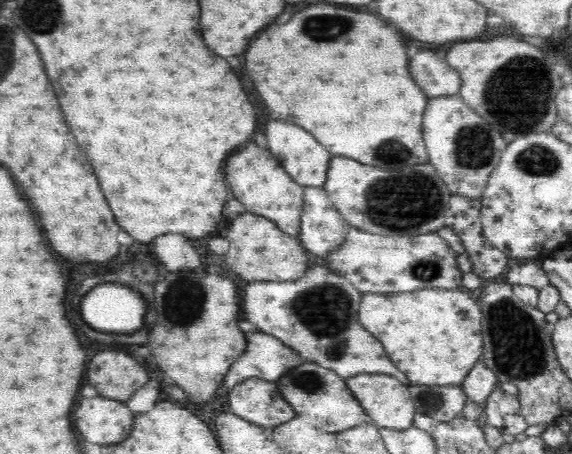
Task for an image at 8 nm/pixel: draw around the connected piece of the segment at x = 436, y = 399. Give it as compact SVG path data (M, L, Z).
M411 384L407 388L413 397L416 412L440 422L449 422L456 416L463 415L461 410L468 401L460 386L427 387Z

